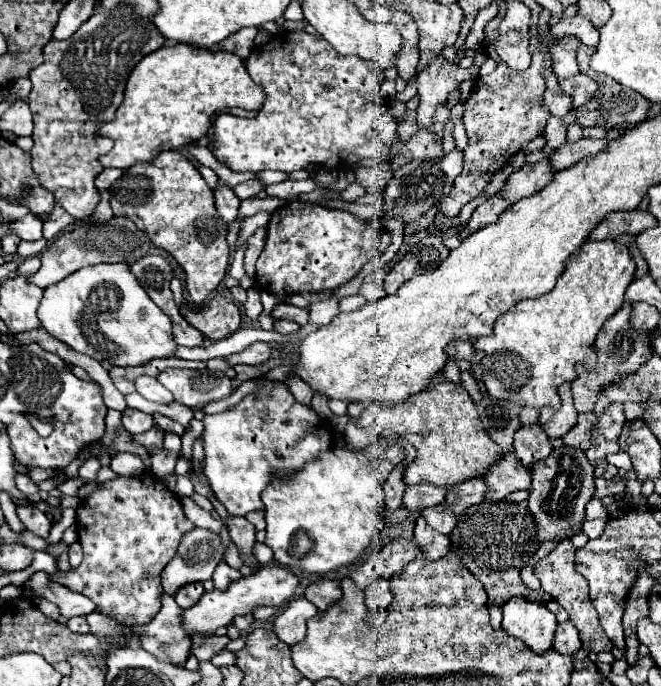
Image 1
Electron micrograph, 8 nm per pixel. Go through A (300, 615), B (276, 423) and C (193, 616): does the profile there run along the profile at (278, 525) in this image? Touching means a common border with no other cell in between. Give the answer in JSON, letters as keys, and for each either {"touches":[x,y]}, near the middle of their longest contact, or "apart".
{"A":"apart","B":{"touches":[289,478]},"C":{"touches":[286,566]}}

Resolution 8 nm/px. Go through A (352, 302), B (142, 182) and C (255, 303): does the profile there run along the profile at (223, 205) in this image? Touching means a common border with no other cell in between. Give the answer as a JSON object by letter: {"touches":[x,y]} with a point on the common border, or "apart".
{"A":"apart","B":{"touches":[217,210]},"C":"apart"}

